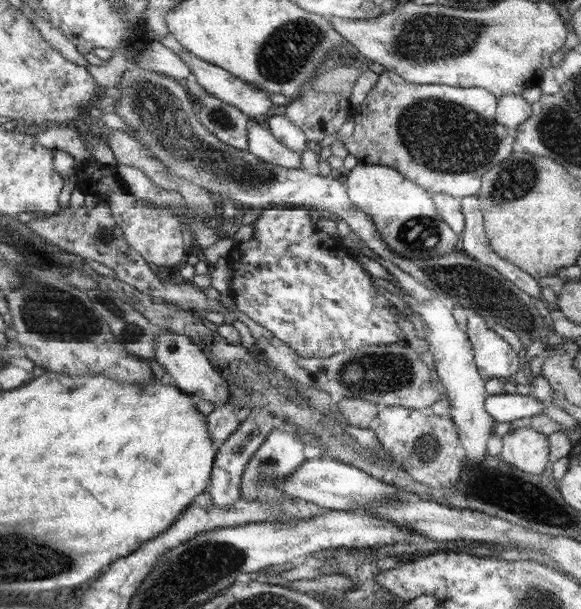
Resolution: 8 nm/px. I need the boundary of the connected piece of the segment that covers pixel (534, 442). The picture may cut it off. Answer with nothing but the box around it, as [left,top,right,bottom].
[500,427,551,475]

